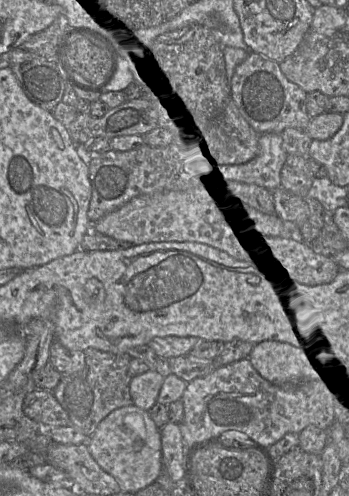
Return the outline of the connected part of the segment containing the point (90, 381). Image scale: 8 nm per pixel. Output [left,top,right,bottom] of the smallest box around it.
[53,348,134,438]

